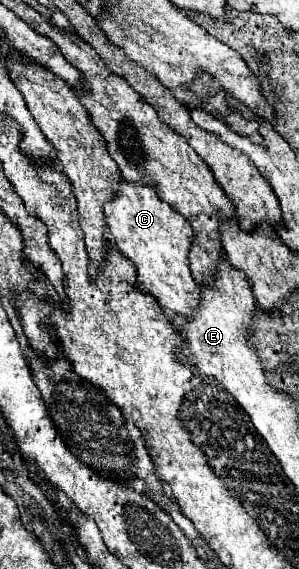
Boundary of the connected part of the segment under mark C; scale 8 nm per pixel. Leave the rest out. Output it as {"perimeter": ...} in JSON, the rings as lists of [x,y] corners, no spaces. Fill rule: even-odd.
{"perimeter":[[[122,180],[116,198],[104,206],[104,212],[116,248],[136,266],[138,288],[144,288],[174,314],[186,318],[194,314],[200,306],[200,294],[188,266],[188,252],[192,248],[192,226],[166,202],[156,198],[156,190],[130,184],[126,180]]]}

